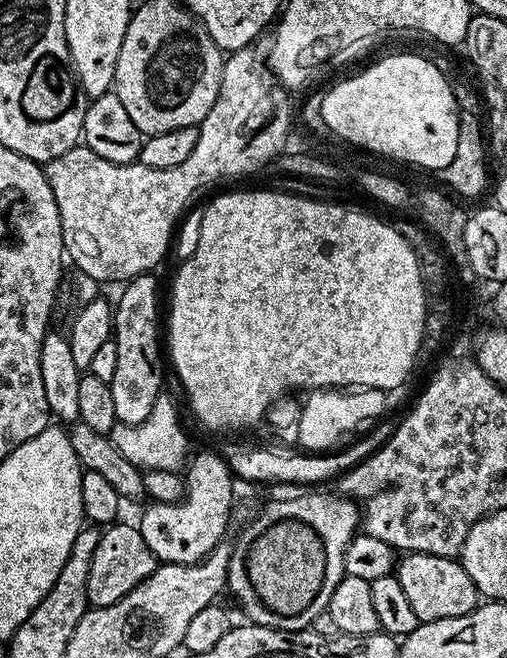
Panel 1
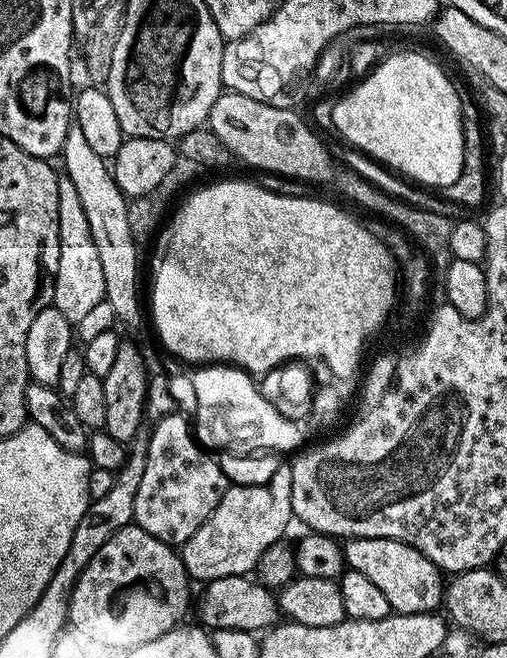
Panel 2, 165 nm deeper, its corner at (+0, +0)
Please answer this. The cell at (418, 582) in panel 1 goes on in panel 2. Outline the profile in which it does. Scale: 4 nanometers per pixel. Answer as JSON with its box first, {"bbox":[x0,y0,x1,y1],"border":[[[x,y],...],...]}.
{"bbox":[342,536,446,613],"border":[[[353,536],[343,541],[342,547],[347,567],[358,574],[366,574],[370,582],[375,582],[381,588],[382,594],[386,594],[393,613],[436,612],[443,605],[446,587],[445,573],[414,546],[401,540]]]}

